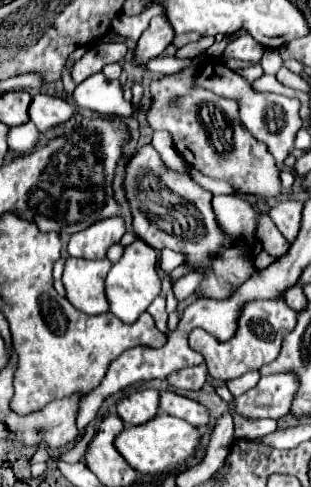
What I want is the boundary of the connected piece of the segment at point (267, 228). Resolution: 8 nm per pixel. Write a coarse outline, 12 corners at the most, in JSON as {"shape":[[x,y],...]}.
{"shape":[[260,215],[256,239],[262,249],[280,257],[288,241],[280,235],[270,215]]}

